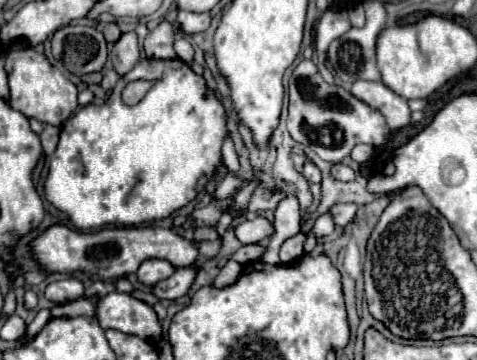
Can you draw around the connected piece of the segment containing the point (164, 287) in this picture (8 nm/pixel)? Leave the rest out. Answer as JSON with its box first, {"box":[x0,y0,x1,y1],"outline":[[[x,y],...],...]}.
{"box":[152,268,196,300],"outline":[[[178,268],[170,278],[160,280],[152,288],[152,292],[160,300],[176,300],[190,290],[190,286],[194,282],[194,276],[196,276],[194,268]]]}

